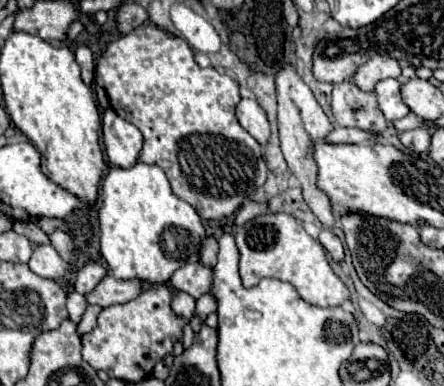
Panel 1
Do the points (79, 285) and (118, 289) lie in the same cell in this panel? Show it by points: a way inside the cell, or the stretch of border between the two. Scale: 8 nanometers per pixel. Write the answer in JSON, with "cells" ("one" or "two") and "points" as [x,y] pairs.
{"cells":"two","points":[[85,295],[88,295],[90,294],[90,292],[93,292],[94,288],[96,288],[96,286],[110,272]]}

